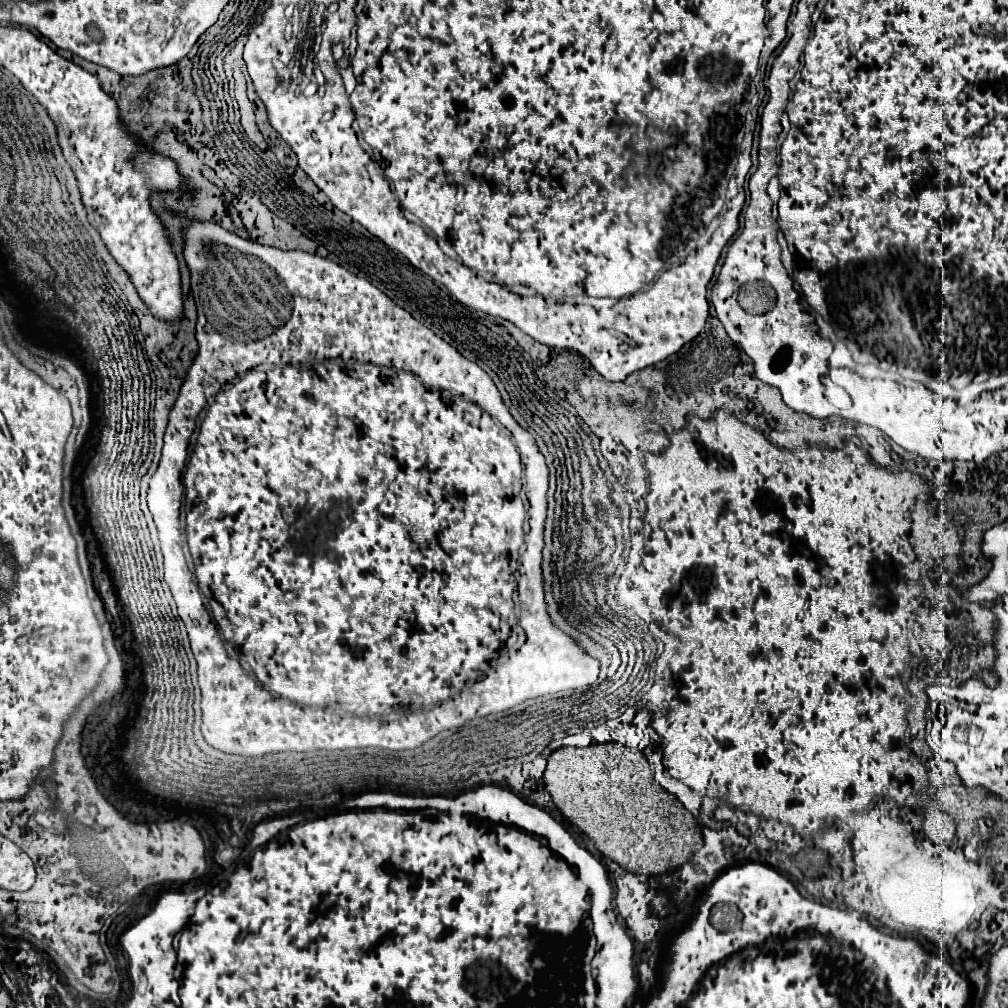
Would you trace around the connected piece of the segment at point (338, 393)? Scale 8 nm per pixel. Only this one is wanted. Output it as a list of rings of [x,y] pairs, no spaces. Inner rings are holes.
[[[175,212],[179,216],[179,220],[183,222],[183,258],[187,262],[187,268],[191,272],[191,294],[193,294],[193,300],[195,300],[195,306],[197,306],[197,312],[199,312],[199,318],[197,318],[197,342],[199,342],[199,352],[191,364],[191,368],[187,370],[187,376],[185,376],[185,382],[179,390],[179,398],[169,414],[169,424],[167,424],[167,432],[165,432],[165,446],[163,446],[163,456],[161,456],[161,462],[159,462],[159,468],[155,472],[155,476],[151,478],[149,482],[149,494],[147,494],[147,504],[149,504],[149,510],[153,514],[153,520],[155,520],[155,526],[159,530],[159,540],[161,540],[161,550],[163,550],[163,558],[165,558],[165,582],[169,584],[171,588],[171,594],[177,602],[177,612],[181,616],[181,620],[185,622],[185,628],[187,628],[187,634],[191,638],[191,650],[195,654],[195,660],[197,660],[197,666],[199,666],[199,688],[201,688],[201,710],[203,710],[203,736],[205,740],[221,750],[221,752],[227,752],[227,754],[241,754],[241,756],[263,756],[263,754],[271,754],[271,752],[313,752],[313,750],[347,750],[347,748],[367,748],[367,746],[373,746],[373,748],[385,748],[385,750],[413,750],[417,746],[421,746],[423,742],[427,742],[431,736],[439,734],[441,730],[449,730],[449,728],[459,728],[463,726],[467,720],[473,720],[477,716],[487,716],[487,714],[493,714],[493,712],[503,712],[507,708],[513,708],[529,698],[537,698],[537,696],[545,696],[545,694],[555,694],[555,692],[579,692],[579,690],[587,690],[595,684],[599,684],[599,662],[593,660],[591,656],[587,656],[567,634],[563,632],[557,632],[557,628],[551,624],[549,616],[547,616],[547,606],[545,606],[545,600],[543,600],[543,582],[541,578],[537,576],[537,572],[529,574],[529,576],[519,576],[517,580],[517,588],[519,588],[519,626],[523,628],[525,632],[525,642],[523,644],[517,644],[517,634],[519,634],[519,626],[517,626],[517,620],[515,620],[515,610],[513,610],[513,592],[515,592],[515,574],[519,570],[519,548],[523,544],[523,522],[525,522],[525,508],[523,508],[523,502],[519,498],[519,492],[521,492],[521,460],[525,464],[525,490],[527,490],[527,500],[529,500],[529,510],[547,510],[547,466],[545,466],[545,460],[543,456],[537,452],[537,446],[533,444],[533,438],[529,432],[525,432],[515,420],[513,416],[509,414],[509,410],[505,408],[503,400],[501,400],[501,394],[497,390],[497,386],[493,384],[493,380],[471,360],[463,358],[453,346],[449,346],[447,342],[443,342],[437,334],[433,334],[427,326],[423,326],[421,322],[417,322],[409,312],[405,312],[403,308],[399,308],[395,302],[391,302],[377,286],[373,286],[371,282],[347,272],[345,268],[341,268],[339,264],[327,260],[327,258],[321,258],[317,254],[309,254],[309,252],[301,252],[301,250],[293,250],[293,252],[287,252],[287,250],[279,250],[279,248],[271,248],[271,246],[263,246],[263,244],[257,244],[253,240],[247,240],[247,238],[241,238],[239,234],[235,232],[229,232],[225,228],[221,228],[219,224],[215,222],[199,222],[199,220],[193,220],[189,216],[183,216],[179,212]],[[201,410],[209,410],[207,412],[207,418],[203,420],[201,424],[201,430],[199,430],[199,438],[197,438],[197,446],[189,458],[189,466],[185,470],[185,478],[183,478],[183,471],[187,465],[187,440],[191,438],[191,432],[195,430],[195,424],[197,424],[197,418],[199,418],[199,412]],[[497,420],[513,434],[513,440],[515,442],[521,442],[513,444],[509,432],[497,422]],[[185,484],[185,504],[183,504],[183,510],[185,510],[185,516],[187,516],[187,542],[189,542],[189,548],[191,548],[191,556],[193,556],[193,562],[195,562],[195,570],[197,570],[197,580],[199,580],[199,586],[193,584],[193,578],[191,576],[191,570],[185,562],[185,556],[183,556],[183,536],[181,536],[181,520],[179,519],[180,508],[184,500],[184,485]],[[201,592],[203,596],[209,598],[209,610],[213,614],[213,618],[209,616],[205,604],[203,604],[203,598],[201,598]],[[229,642],[229,646],[235,650],[235,658],[231,658],[227,654],[227,648],[225,644]]]

